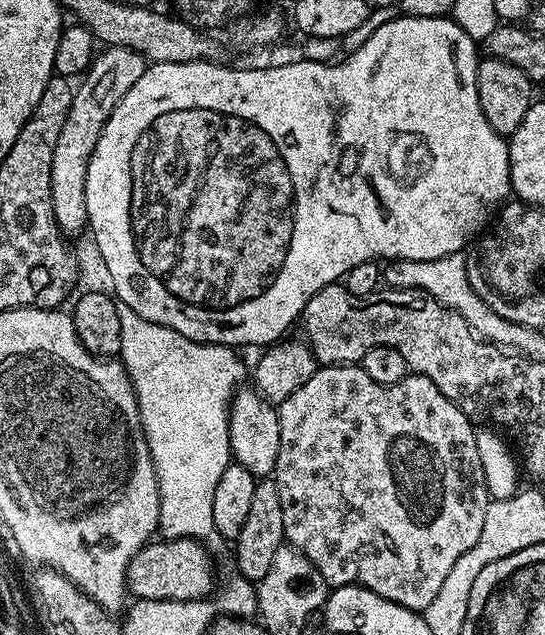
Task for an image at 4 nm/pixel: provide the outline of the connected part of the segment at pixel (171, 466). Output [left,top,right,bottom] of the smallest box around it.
[120,307,248,541]

